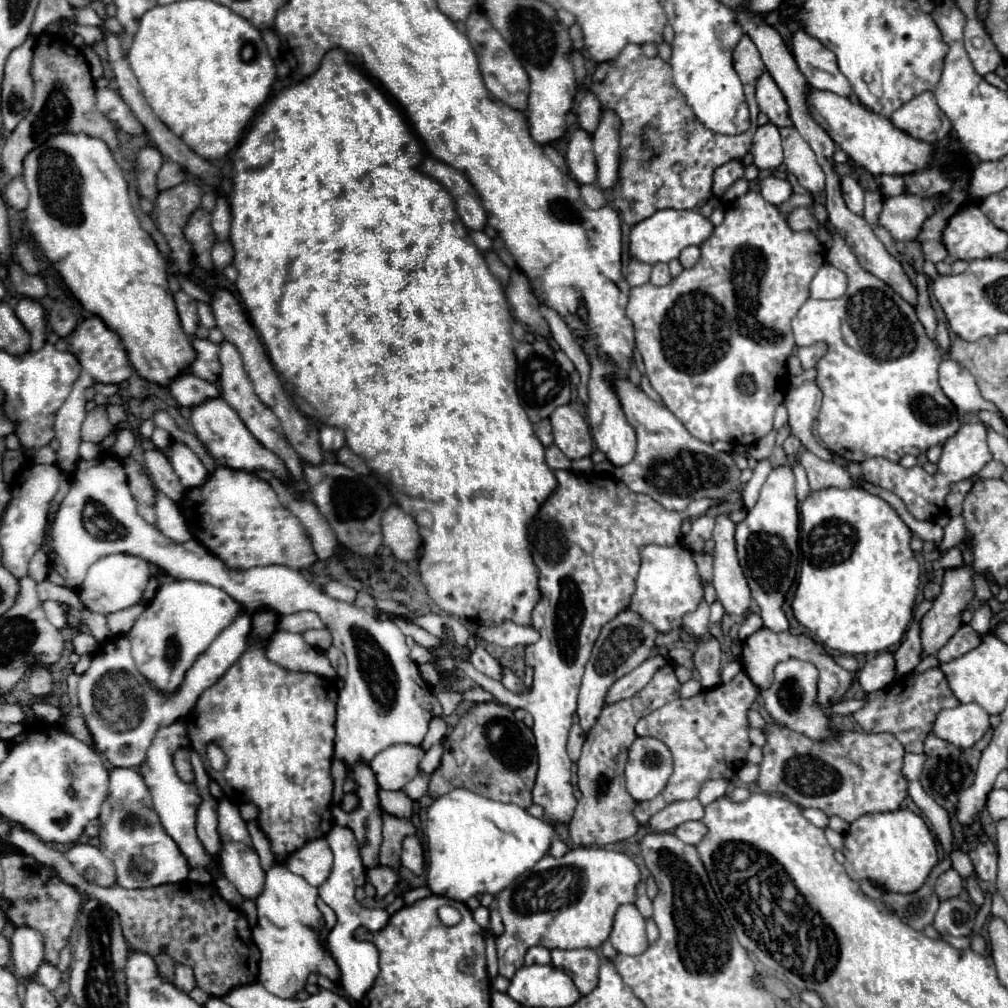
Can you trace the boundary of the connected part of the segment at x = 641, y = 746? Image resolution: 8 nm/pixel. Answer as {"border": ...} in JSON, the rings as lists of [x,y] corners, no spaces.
{"border":[[[636,738],[628,750],[626,788],[636,802],[656,798],[672,774],[672,754],[658,738]]]}

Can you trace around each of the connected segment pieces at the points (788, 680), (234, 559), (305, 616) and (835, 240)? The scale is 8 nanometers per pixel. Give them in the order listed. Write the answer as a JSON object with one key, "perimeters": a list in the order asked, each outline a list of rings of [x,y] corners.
{"perimeters":[[[[788,660],[776,666],[774,670],[774,684],[768,690],[762,690],[760,694],[766,700],[766,710],[774,718],[776,724],[786,726],[794,732],[806,734],[814,740],[822,740],[828,734],[832,734],[832,728],[828,726],[828,716],[824,710],[816,704],[816,680],[818,680],[818,670],[814,664],[804,662],[804,660]]],[[[218,466],[202,486],[186,492],[180,508],[194,538],[232,570],[266,564],[286,564],[300,570],[318,560],[300,520],[282,508],[272,486],[252,472]]],[[[296,612],[296,614],[290,614],[290,616],[280,616],[276,628],[302,634],[310,628],[324,628],[324,622],[320,620],[320,616],[316,612]]],[[[824,220],[822,226],[832,236],[828,262],[848,276],[848,290],[846,296],[838,300],[808,298],[792,320],[796,346],[812,346],[816,342],[824,342],[828,346],[828,352],[816,364],[816,384],[824,394],[816,426],[818,436],[828,450],[836,452],[848,462],[862,462],[872,456],[884,456],[892,462],[898,462],[904,454],[926,454],[930,446],[944,444],[960,428],[954,406],[938,384],[938,366],[942,362],[942,354],[934,340],[926,336],[914,306],[906,304],[906,300],[902,300],[902,296],[898,296],[888,284],[866,272],[828,220]]]]}

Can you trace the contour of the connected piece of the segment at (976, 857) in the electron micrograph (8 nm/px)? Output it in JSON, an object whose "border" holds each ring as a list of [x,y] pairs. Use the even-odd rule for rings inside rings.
{"border":[[[980,834],[978,848],[972,850],[968,856],[974,862],[974,868],[976,868],[976,874],[980,880],[996,882],[996,850],[984,834]]]}

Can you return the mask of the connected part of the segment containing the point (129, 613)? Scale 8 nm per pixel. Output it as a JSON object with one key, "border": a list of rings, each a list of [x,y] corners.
{"border":[[[134,604],[134,606],[130,606],[128,610],[120,610],[120,612],[110,614],[110,616],[108,616],[108,628],[110,628],[110,632],[112,632],[114,636],[124,636],[124,634],[132,628],[134,620],[136,620],[142,612],[144,612],[144,606],[142,606],[142,604]]]}

